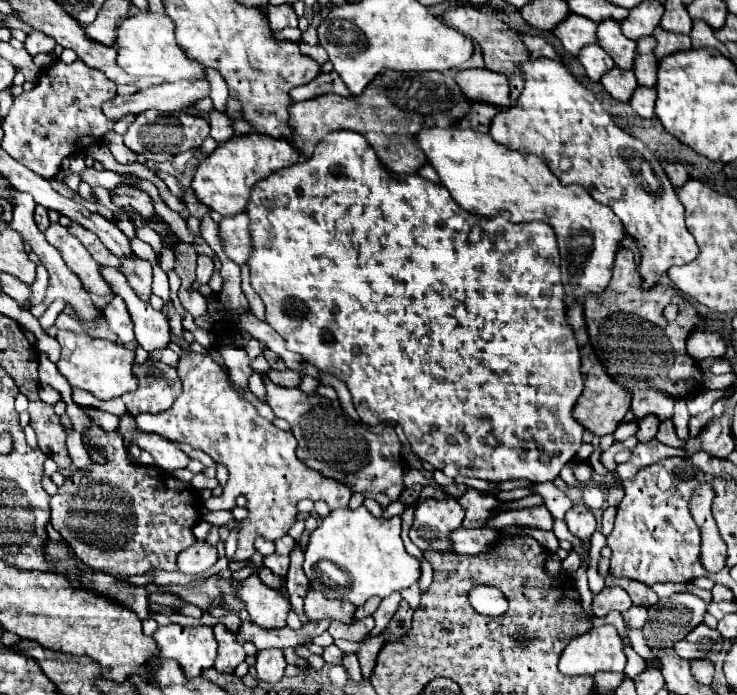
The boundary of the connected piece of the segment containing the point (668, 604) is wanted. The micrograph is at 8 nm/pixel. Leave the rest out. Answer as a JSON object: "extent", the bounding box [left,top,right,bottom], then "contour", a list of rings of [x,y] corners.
{"extent":[642,593,708,649],"contour":[[[674,593],[648,607],[648,621],[642,627],[648,647],[666,649],[684,639],[704,619],[708,603],[690,593]]]}

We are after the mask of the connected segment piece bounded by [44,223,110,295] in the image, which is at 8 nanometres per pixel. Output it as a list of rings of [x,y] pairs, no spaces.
[[[52,223],[44,235],[46,235],[46,241],[62,253],[64,263],[76,273],[76,277],[82,281],[88,293],[94,293],[94,295],[110,293],[104,279],[100,279],[98,263],[92,259],[92,255],[88,255],[82,243],[68,233],[66,227],[62,227],[60,223]]]

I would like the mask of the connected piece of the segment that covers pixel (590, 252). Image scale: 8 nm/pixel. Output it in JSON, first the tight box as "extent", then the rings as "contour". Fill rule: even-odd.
{"extent":[412,127,624,305],"contour":[[[428,127],[412,139],[464,211],[480,217],[496,217],[498,211],[510,211],[512,223],[544,221],[554,227],[562,255],[566,305],[586,293],[600,293],[608,285],[614,253],[624,237],[622,223],[610,207],[594,201],[582,185],[562,185],[542,159],[534,155],[522,157],[480,131]]]}

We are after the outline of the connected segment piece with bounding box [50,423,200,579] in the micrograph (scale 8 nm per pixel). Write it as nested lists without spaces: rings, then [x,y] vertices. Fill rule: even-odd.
[[[96,423],[88,433],[90,443],[104,447],[106,463],[86,469],[78,469],[58,493],[50,499],[52,525],[62,535],[62,539],[74,549],[76,557],[96,571],[106,571],[116,579],[126,579],[132,575],[144,575],[148,569],[158,567],[164,571],[176,569],[176,555],[194,543],[192,527],[200,519],[200,499],[192,485],[178,481],[170,473],[158,467],[132,465],[124,451],[124,441],[116,431],[104,433]]]

